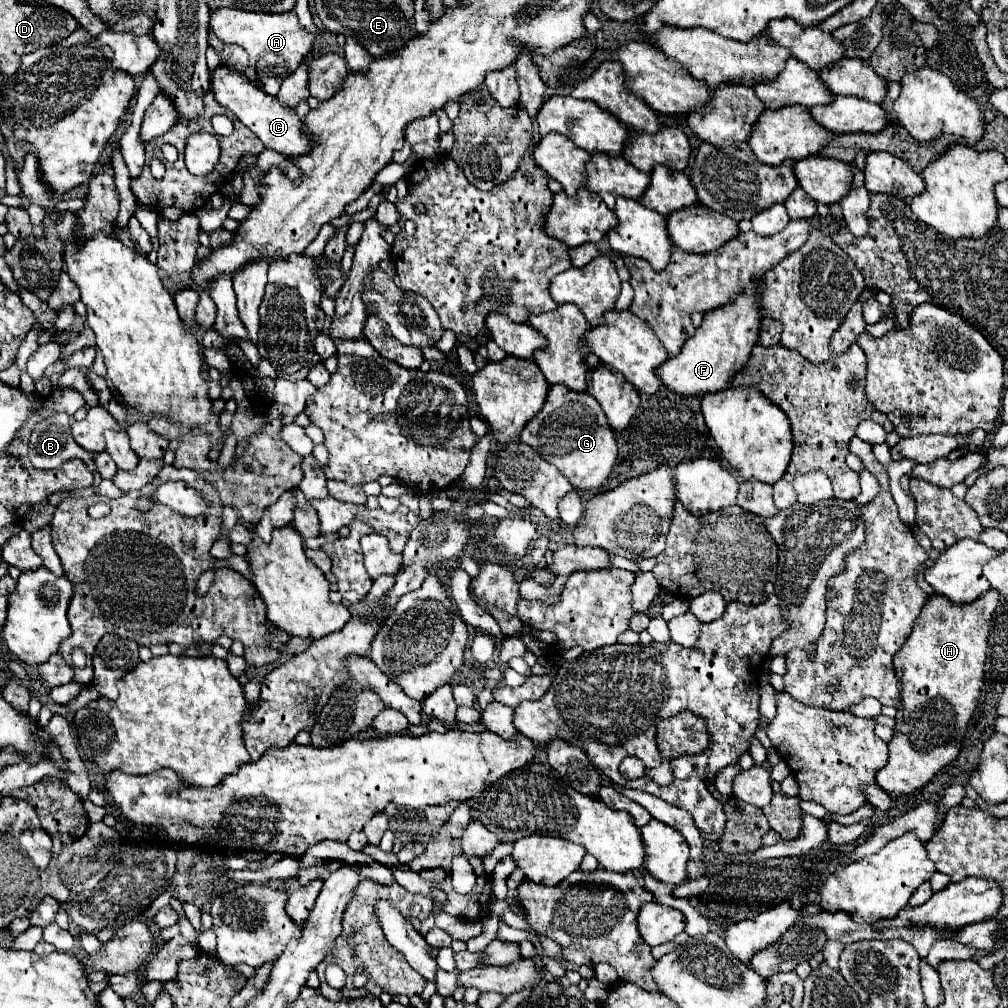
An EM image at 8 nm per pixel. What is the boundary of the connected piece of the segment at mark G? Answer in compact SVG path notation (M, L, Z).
M552 385L548 389L542 411L534 415L532 421L528 421L520 441L528 443L536 453L540 453L544 461L558 467L558 471L574 485L574 489L584 491L604 485L618 455L614 433L598 401L586 391L576 393L560 385Z

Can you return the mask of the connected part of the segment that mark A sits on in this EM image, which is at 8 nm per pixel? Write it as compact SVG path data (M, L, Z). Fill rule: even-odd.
M220 7L210 13L210 33L224 43L236 43L248 53L250 69L256 71L268 95L276 95L284 77L296 71L296 67L312 51L312 35L298 23L294 11L286 13L254 13L234 7Z

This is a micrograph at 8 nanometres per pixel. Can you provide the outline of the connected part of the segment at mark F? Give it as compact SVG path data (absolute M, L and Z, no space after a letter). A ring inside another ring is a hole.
M750 283L734 303L726 307L718 307L714 311L704 313L704 323L696 329L696 333L682 345L676 357L670 357L660 367L656 367L656 377L660 379L662 387L682 395L704 395L730 385L732 377L744 367L750 357L750 351L758 339L758 329L762 317L758 315L756 305L756 289L758 283Z

